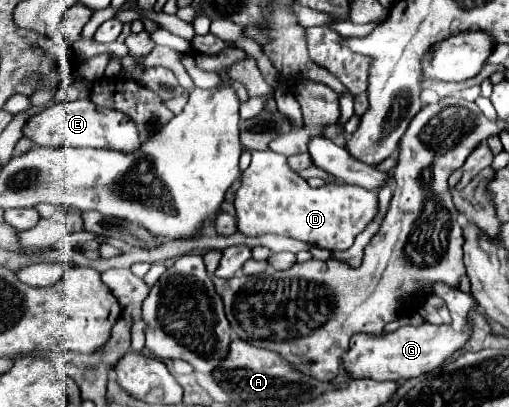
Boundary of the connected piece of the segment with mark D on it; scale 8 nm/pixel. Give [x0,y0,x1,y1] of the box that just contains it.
[235,150,377,250]

